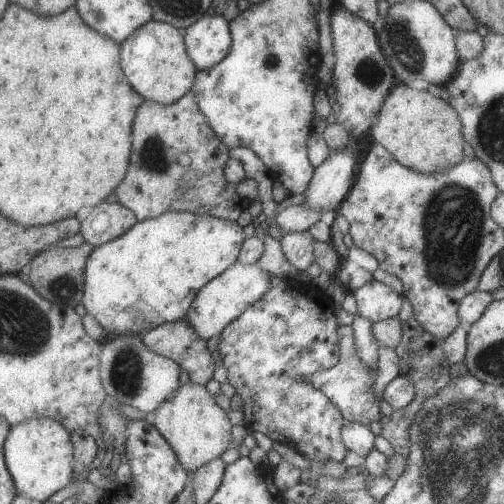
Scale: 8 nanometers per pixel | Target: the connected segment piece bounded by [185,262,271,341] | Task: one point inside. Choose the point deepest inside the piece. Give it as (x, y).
(223, 299)

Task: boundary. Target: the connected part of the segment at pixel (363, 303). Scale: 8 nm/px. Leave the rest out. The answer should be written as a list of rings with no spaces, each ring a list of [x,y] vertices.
[[[375,280],[357,288],[353,294],[357,300],[357,313],[373,323],[398,317],[404,304],[402,294]]]

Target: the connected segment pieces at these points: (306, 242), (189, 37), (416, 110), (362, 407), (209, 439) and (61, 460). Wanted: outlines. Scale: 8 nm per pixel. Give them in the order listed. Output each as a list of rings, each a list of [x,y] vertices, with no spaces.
[[[289,232],[281,239],[281,247],[295,269],[306,271],[315,262],[313,242],[315,238],[308,232]]]
[[[204,14],[194,24],[184,30],[185,45],[188,56],[198,71],[208,70],[216,66],[230,52],[233,40],[229,29],[229,21],[222,15],[213,17]]]
[[[399,83],[387,94],[384,104],[378,113],[378,122],[371,128],[374,143],[382,145],[401,164],[421,173],[437,173],[448,170],[451,166],[463,161],[466,144],[462,123],[456,109],[445,100],[435,97],[429,90],[417,91],[410,86]]]
[[[350,325],[339,327],[339,361],[336,366],[324,369],[308,376],[308,382],[312,383],[315,389],[321,390],[339,409],[346,422],[358,421],[365,425],[380,421],[380,400],[373,389],[377,372],[365,365],[355,347],[353,328]]]
[[[198,383],[182,384],[172,398],[166,399],[155,410],[151,421],[172,446],[182,468],[190,474],[234,446],[233,425],[226,411],[216,404],[214,396],[206,387]]]
[[[31,418],[11,427],[4,445],[5,461],[18,495],[43,503],[55,492],[73,482],[74,447],[71,432],[58,421]]]

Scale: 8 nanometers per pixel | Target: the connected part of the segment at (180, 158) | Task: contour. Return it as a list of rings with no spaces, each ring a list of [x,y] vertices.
[[[188,91],[188,94],[169,105],[143,100],[138,107],[133,130],[130,166],[115,193],[119,202],[132,210],[139,221],[170,211],[188,211],[195,215],[236,221],[250,205],[249,200],[244,200],[238,194],[237,186],[226,180],[223,170],[230,157],[230,148],[218,138],[206,116],[202,114],[194,91]]]

